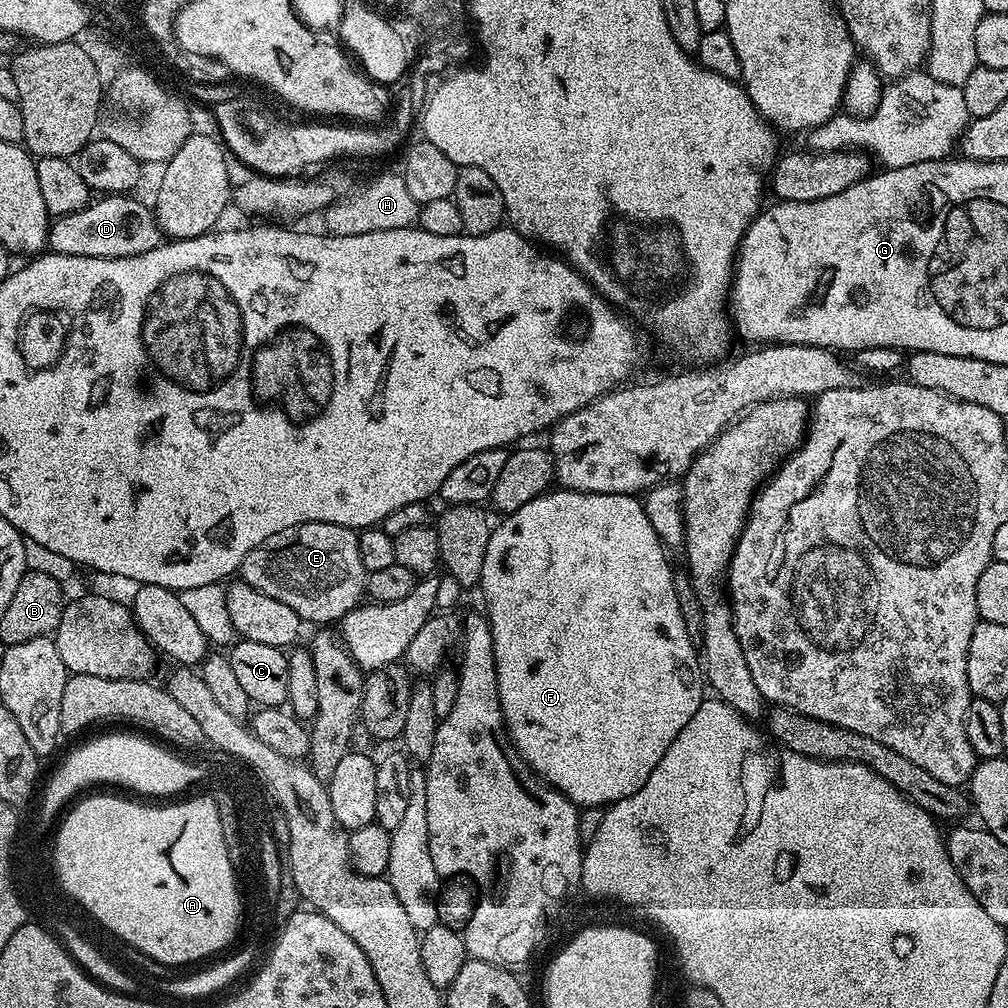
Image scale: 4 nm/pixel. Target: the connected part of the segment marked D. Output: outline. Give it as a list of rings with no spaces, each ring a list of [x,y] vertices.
[[[104,194],[74,214],[55,217],[48,225],[48,248],[82,258],[130,258],[162,243],[156,213],[132,194]]]

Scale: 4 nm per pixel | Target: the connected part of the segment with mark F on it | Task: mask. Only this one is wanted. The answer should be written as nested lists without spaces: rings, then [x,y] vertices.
[[[549,490],[526,502],[526,506],[507,513],[501,520],[504,521],[493,527],[490,542],[486,546],[486,562],[482,562],[478,592],[484,595],[484,604],[488,607],[486,617],[493,634],[498,698],[504,725],[508,727],[508,739],[532,767],[532,771],[563,796],[570,798],[573,804],[580,808],[614,805],[646,786],[646,778],[654,774],[654,766],[662,762],[662,754],[670,750],[670,742],[682,734],[682,726],[694,718],[698,706],[706,699],[702,660],[697,645],[696,648],[692,645],[692,636],[688,633],[688,624],[680,609],[680,596],[676,593],[672,568],[668,565],[669,553],[658,538],[643,503],[635,495]]]

